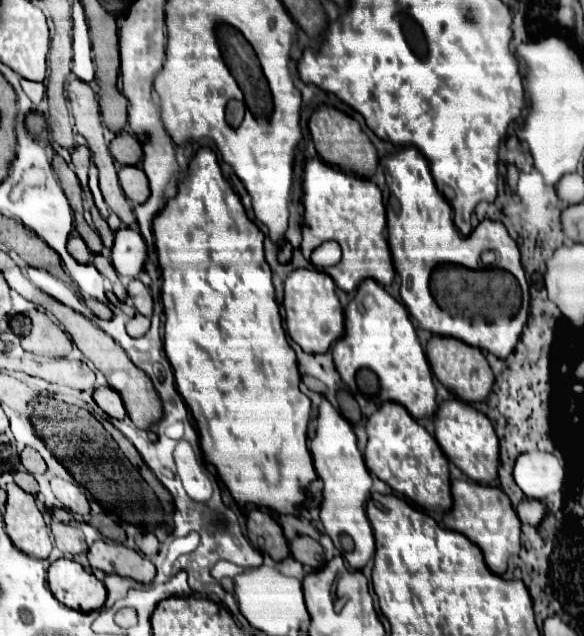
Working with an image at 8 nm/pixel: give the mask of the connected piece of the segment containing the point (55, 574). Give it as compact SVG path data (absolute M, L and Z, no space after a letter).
M60 558L48 568L48 584L56 600L80 612L92 612L106 602L106 586L78 562Z

